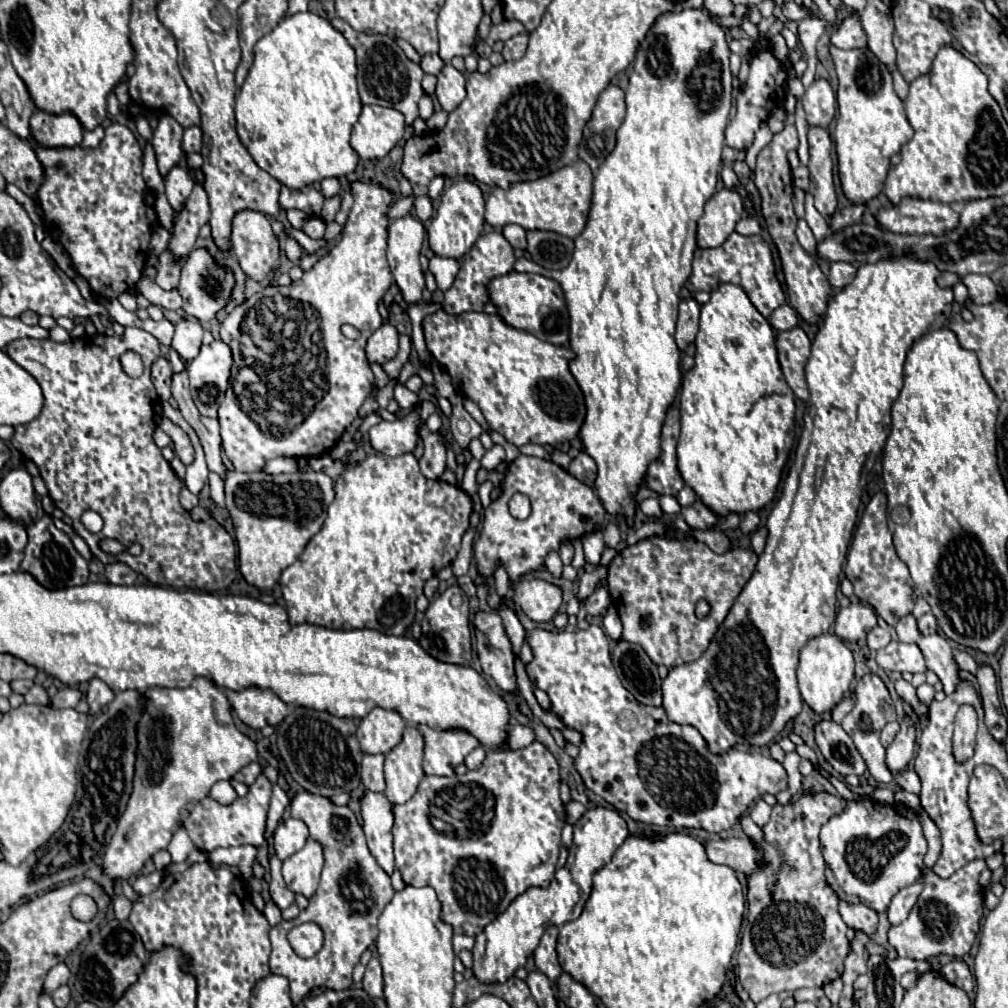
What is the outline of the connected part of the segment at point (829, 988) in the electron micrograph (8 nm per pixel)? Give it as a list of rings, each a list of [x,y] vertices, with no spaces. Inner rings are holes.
[[[839,977],[831,983],[825,985],[823,987],[823,990],[825,995],[828,997],[832,1004],[838,1004],[843,990],[843,981]]]

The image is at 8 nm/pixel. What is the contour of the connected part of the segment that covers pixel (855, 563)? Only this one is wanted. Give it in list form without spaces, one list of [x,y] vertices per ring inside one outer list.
[[[877,493],[869,501],[857,525],[857,531],[853,535],[851,549],[847,555],[845,575],[853,583],[855,595],[861,601],[869,603],[877,611],[877,615],[883,617],[889,625],[895,625],[899,617],[913,611],[913,605],[915,605],[913,581],[911,581],[907,565],[903,565],[903,561],[899,559],[893,547],[893,537],[887,527],[887,497],[883,493]]]

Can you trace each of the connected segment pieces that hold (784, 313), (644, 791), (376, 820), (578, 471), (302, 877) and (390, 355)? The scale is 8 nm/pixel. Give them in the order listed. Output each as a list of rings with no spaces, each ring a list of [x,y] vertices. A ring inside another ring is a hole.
[[[781,305],[779,309],[773,311],[773,315],[769,317],[769,323],[773,325],[775,331],[787,331],[787,329],[793,329],[799,323],[799,317],[797,317],[793,307]]]
[[[591,623],[589,629],[585,631],[543,631],[543,629],[535,629],[535,631],[529,631],[527,633],[527,641],[533,649],[533,655],[535,659],[527,665],[527,673],[531,677],[531,681],[549,693],[549,699],[551,699],[551,711],[569,727],[569,729],[575,729],[583,735],[583,741],[579,745],[579,755],[575,757],[575,769],[577,773],[581,775],[583,783],[587,789],[591,789],[595,795],[603,797],[607,803],[611,803],[615,809],[619,811],[625,811],[631,819],[635,821],[641,821],[645,825],[657,825],[657,827],[675,827],[675,829],[705,829],[709,833],[719,833],[723,829],[731,829],[737,819],[747,811],[747,807],[757,801],[761,795],[765,793],[771,793],[771,795],[777,795],[779,791],[785,791],[787,789],[787,771],[783,769],[783,765],[763,753],[759,753],[755,747],[751,745],[743,745],[743,743],[737,743],[733,745],[733,749],[729,749],[727,753],[711,753],[709,747],[707,747],[707,741],[701,737],[701,733],[691,727],[691,725],[679,725],[679,723],[673,723],[667,719],[663,707],[649,707],[649,705],[641,705],[639,701],[635,701],[635,697],[621,685],[617,673],[615,673],[615,667],[611,663],[611,655],[609,655],[609,643],[607,643],[607,637],[603,633],[601,627],[597,627],[595,623]]]
[[[365,789],[361,797],[361,819],[363,831],[367,837],[369,851],[383,867],[385,873],[393,873],[395,859],[393,859],[393,807],[383,793],[375,793]]]
[[[579,453],[579,455],[571,461],[569,473],[571,473],[575,479],[579,479],[581,483],[585,483],[585,485],[595,485],[597,465],[595,465],[595,461],[593,461],[587,453]]]
[[[309,837],[299,853],[283,861],[283,877],[293,893],[303,893],[305,897],[311,897],[315,893],[325,863],[323,851],[323,845]]]
[[[381,325],[365,345],[365,355],[369,363],[385,363],[395,359],[399,349],[399,333],[393,325]]]

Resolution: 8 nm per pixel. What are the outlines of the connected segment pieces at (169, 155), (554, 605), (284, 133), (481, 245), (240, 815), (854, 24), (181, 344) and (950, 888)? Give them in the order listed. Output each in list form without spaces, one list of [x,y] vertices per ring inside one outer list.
[[[165,113],[159,117],[159,125],[153,131],[151,145],[155,149],[161,175],[167,175],[169,169],[175,167],[177,161],[181,159],[181,155],[183,155],[181,135],[183,135],[183,127],[171,115]]]
[[[521,579],[513,587],[513,601],[529,619],[543,623],[557,615],[563,603],[563,591],[545,579]]]
[[[311,11],[287,15],[255,45],[255,61],[237,95],[237,133],[255,163],[289,189],[301,189],[325,177],[343,177],[355,171],[359,155],[349,145],[351,127],[361,115],[357,91],[355,49],[325,17]]]
[[[493,231],[493,233],[479,237],[477,243],[457,261],[461,263],[461,269],[455,277],[455,283],[445,291],[445,303],[443,303],[443,309],[451,315],[461,315],[467,311],[483,311],[483,305],[489,301],[487,293],[485,293],[487,283],[493,277],[499,277],[499,275],[513,271],[515,255],[513,255],[513,247],[509,245],[509,241],[501,233]]]
[[[259,775],[255,779],[255,783],[249,787],[247,797],[237,799],[235,803],[231,803],[227,807],[219,805],[211,797],[201,799],[193,807],[193,811],[189,813],[189,817],[183,825],[189,831],[191,841],[205,851],[213,851],[219,847],[231,847],[231,845],[261,847],[265,843],[265,823],[267,823],[269,801],[271,801],[271,783],[267,781],[265,775]]]
[[[859,15],[849,17],[847,21],[843,21],[841,27],[837,31],[833,31],[833,35],[831,35],[831,45],[839,47],[839,49],[855,49],[859,45],[867,47],[865,43],[867,43],[867,37],[863,33]]]
[[[183,319],[175,325],[175,337],[171,347],[181,355],[183,361],[191,361],[199,355],[203,339],[203,327],[197,319]]]
[[[971,861],[949,879],[935,877],[931,869],[925,871],[925,889],[917,899],[917,905],[909,917],[889,929],[889,943],[897,949],[899,957],[929,959],[939,953],[951,957],[963,957],[975,943],[979,921],[983,917],[983,887],[977,883],[979,873],[985,869],[985,861]]]

